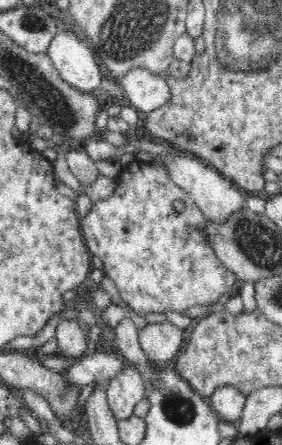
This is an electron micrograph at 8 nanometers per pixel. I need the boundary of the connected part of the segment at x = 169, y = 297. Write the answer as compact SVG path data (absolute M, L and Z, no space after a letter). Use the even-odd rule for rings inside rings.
M134 160L128 166L122 168L117 176L120 177L115 179L117 186L114 194L106 198L106 200L94 202L90 213L85 218L80 219L79 224L86 247L89 249L92 257L96 256L104 263L104 274L108 278L112 278L119 291L120 298L130 307L130 310L134 310L136 313L142 315L145 313L165 313L168 310L187 314L190 308L213 304L218 301L220 296L236 288L234 272L218 260L216 253L212 251L212 245L208 242L208 238L204 237L205 222L207 219L202 216L202 212L193 204L190 196L176 184L172 183L172 179L169 178L167 170L163 170L163 166ZM190 225L200 227L200 230L190 231Z

